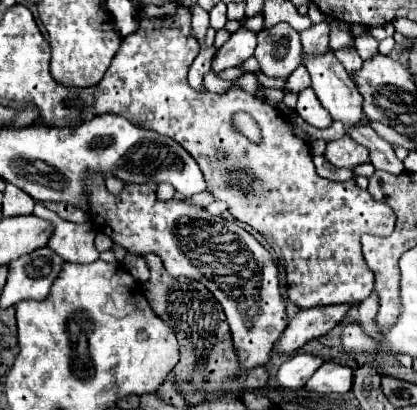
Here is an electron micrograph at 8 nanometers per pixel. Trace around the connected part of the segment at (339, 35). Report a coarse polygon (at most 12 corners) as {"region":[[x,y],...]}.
{"region":[[334,18],[330,22],[329,48],[333,51],[350,44],[348,30],[340,28]]}

